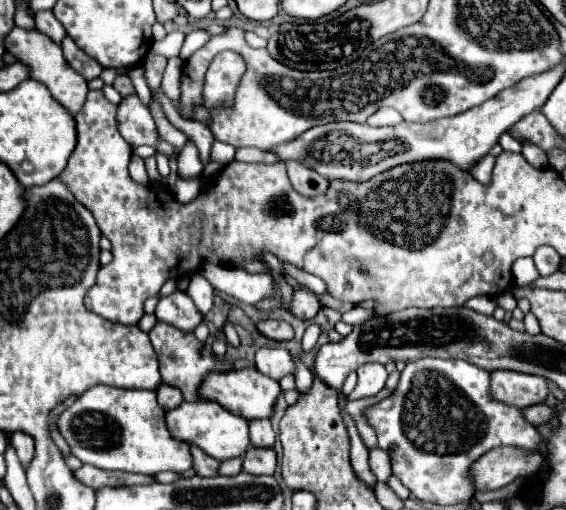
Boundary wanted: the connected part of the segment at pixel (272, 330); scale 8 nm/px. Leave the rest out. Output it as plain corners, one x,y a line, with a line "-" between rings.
265,319
257,323
257,329
267,335
269,339
293,339
293,327
287,321
279,321
279,319

